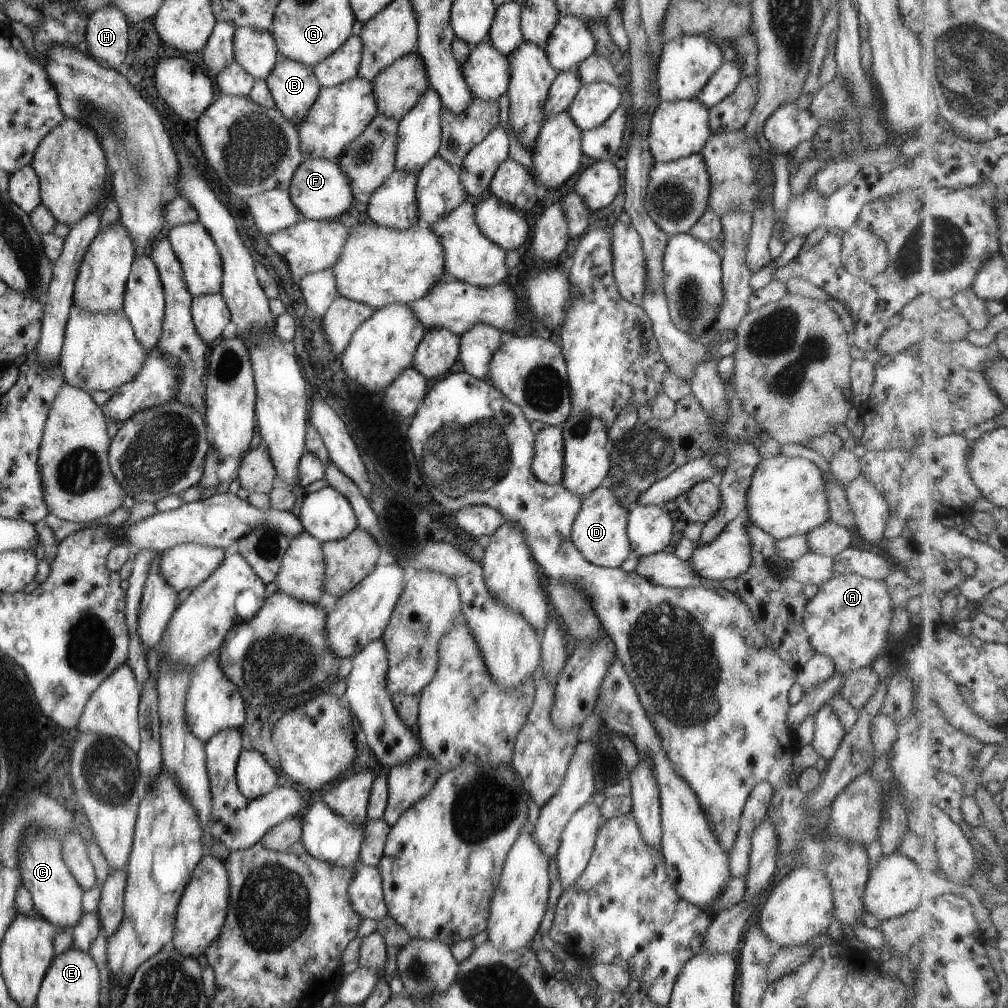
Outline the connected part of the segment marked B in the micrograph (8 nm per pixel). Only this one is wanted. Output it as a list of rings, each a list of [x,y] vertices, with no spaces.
[[[279,59],[264,78],[276,109],[294,126],[307,114],[320,86],[312,67],[289,59]]]

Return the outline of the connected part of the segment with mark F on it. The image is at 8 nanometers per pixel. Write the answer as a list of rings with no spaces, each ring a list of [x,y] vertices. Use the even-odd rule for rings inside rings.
[[[303,159],[290,178],[287,192],[293,206],[305,219],[331,221],[341,212],[345,212],[351,206],[351,201],[355,199],[352,196],[348,176],[338,167],[336,160],[327,159]]]

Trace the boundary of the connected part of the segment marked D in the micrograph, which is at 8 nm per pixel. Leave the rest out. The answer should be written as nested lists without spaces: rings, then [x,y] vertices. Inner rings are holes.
[[[599,485],[580,500],[580,507],[571,525],[570,539],[581,556],[598,567],[618,568],[630,552],[626,537],[626,520],[629,509],[625,508],[611,489]]]

